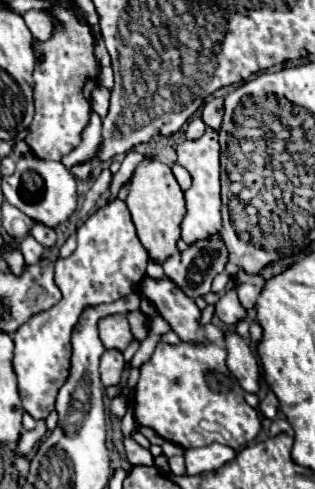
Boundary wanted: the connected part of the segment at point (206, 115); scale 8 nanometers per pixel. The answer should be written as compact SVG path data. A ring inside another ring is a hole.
M211 98L209 102L205 102L201 120L217 132L221 126L221 120L223 120L223 98Z

